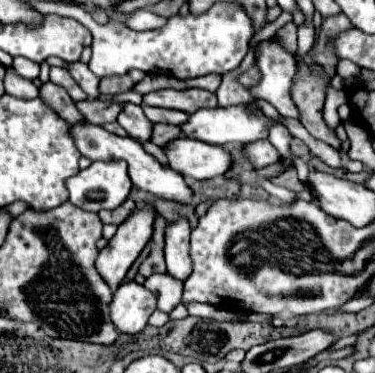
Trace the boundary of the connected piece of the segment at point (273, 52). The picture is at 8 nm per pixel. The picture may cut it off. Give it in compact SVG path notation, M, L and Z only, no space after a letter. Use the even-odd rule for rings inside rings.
M265 40L257 46L257 66L263 78L255 88L251 88L251 94L273 104L285 118L299 118L299 112L289 94L297 70L295 58L283 50L281 44Z

